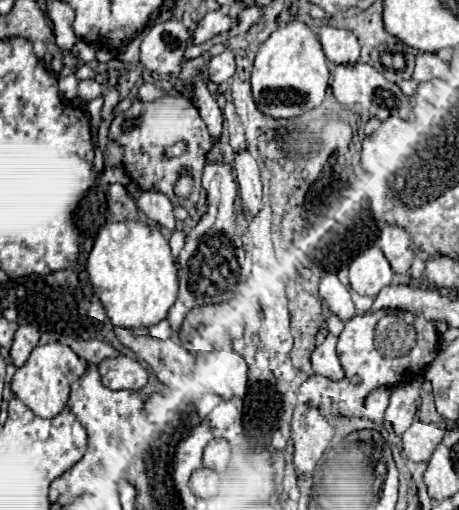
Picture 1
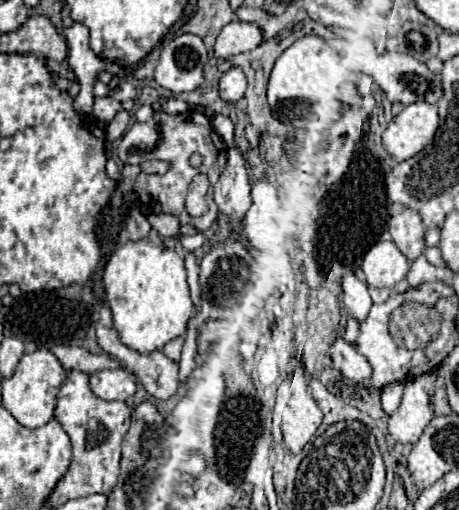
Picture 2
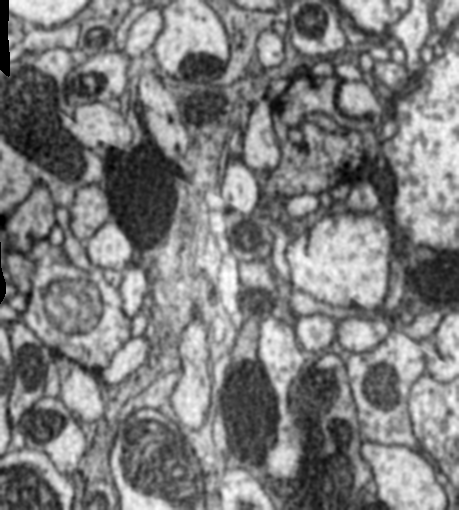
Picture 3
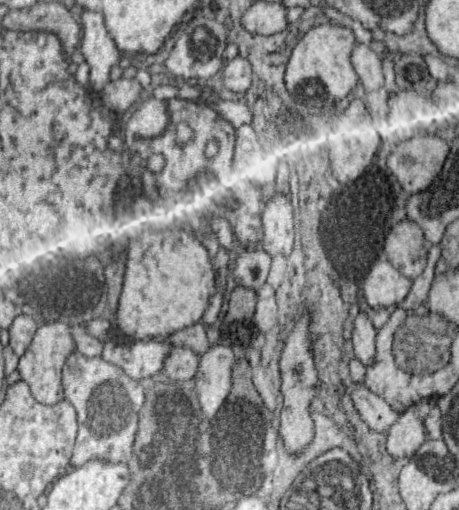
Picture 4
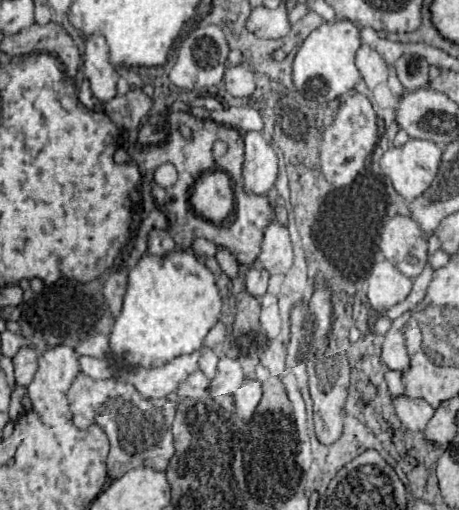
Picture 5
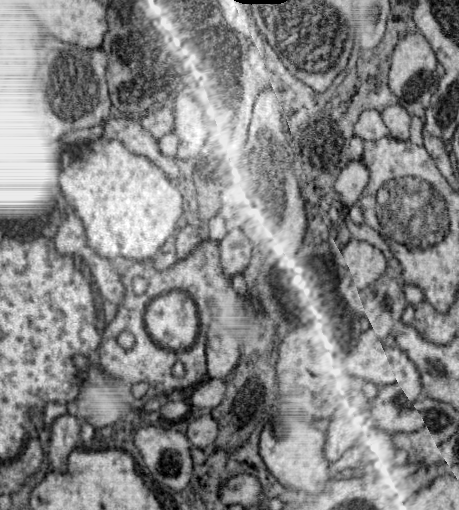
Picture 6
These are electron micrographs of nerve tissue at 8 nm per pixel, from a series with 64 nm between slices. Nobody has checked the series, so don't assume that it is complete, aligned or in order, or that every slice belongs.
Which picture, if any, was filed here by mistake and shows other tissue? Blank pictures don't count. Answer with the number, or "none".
none

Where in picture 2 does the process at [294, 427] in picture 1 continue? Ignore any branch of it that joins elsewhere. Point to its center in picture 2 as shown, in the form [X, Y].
[300, 415]

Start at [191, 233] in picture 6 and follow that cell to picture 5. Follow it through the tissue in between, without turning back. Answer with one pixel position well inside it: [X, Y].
[228, 262]

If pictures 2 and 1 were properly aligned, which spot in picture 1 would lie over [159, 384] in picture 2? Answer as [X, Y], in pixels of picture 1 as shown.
[176, 378]

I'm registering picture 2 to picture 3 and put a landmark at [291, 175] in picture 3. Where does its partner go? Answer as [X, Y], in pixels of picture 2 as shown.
[208, 214]

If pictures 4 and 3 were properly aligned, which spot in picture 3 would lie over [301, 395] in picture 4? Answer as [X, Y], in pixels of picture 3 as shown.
[188, 361]

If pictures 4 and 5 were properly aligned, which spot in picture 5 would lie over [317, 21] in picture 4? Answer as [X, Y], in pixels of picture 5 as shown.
[316, 21]

